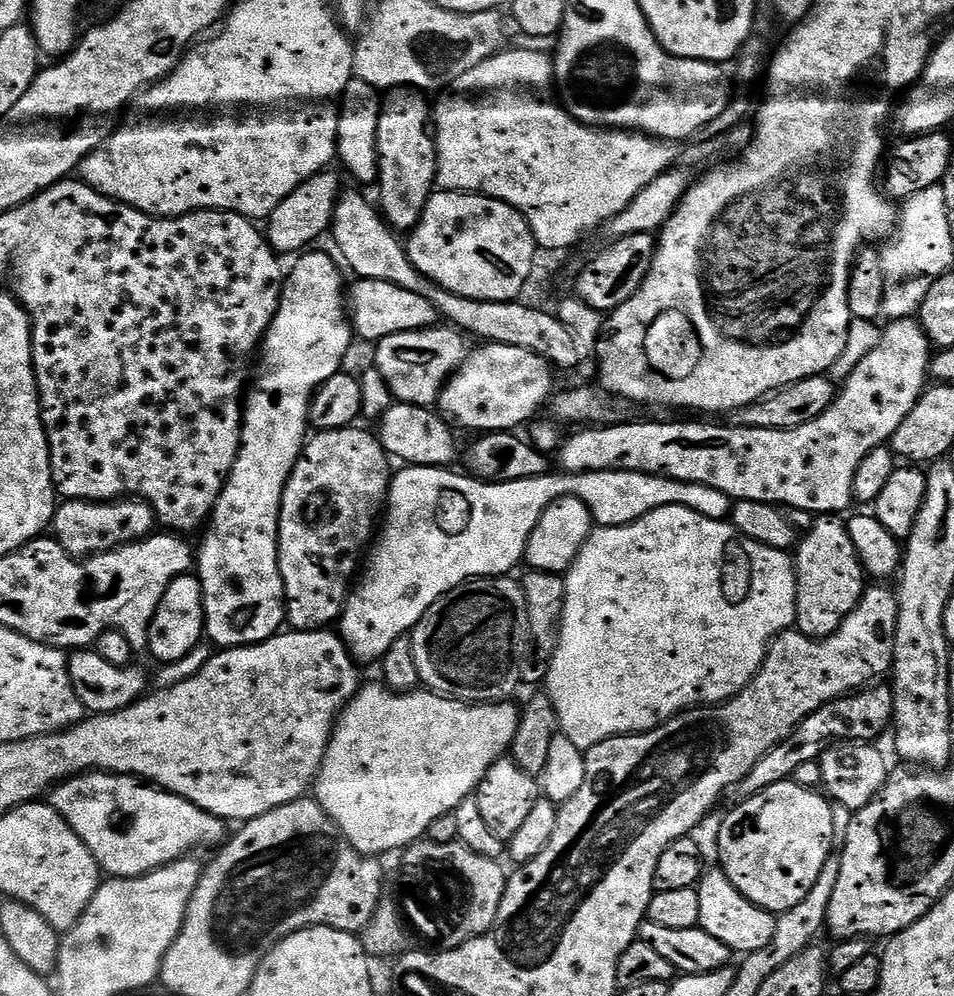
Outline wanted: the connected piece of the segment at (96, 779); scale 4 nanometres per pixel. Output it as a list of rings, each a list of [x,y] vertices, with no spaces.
[[[99,770],[73,776],[51,789],[50,803],[55,812],[68,823],[70,830],[82,838],[90,854],[94,854],[96,863],[112,878],[144,876],[155,868],[195,853],[195,848],[219,849],[226,840],[226,824],[219,816],[194,806],[186,798],[165,792],[163,788],[157,788],[151,783],[141,782],[135,776],[118,776],[115,772]]]

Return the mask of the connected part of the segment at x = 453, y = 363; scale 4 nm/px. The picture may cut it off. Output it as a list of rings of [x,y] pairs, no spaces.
[[[455,327],[423,328],[421,332],[403,332],[375,345],[374,367],[386,378],[393,397],[406,404],[432,406],[440,399],[445,384],[464,363],[465,337]]]

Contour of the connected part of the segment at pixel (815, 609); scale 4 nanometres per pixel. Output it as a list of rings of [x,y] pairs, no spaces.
[[[824,514],[816,518],[811,528],[803,533],[795,549],[794,563],[796,566],[795,627],[803,636],[809,636],[812,640],[824,640],[830,634],[834,634],[838,626],[842,626],[844,619],[856,609],[866,587],[864,565],[861,564],[860,556],[850,538],[847,523],[832,514]]]

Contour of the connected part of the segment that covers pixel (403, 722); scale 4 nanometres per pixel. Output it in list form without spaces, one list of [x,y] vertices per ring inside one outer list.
[[[377,682],[369,686],[361,687],[355,698],[344,706],[339,720],[336,721],[332,738],[328,742],[328,749],[324,755],[324,761],[320,772],[316,775],[314,785],[314,799],[326,810],[326,814],[337,826],[340,833],[347,838],[350,846],[358,850],[364,856],[373,858],[383,857],[383,852],[396,852],[407,849],[409,844],[415,844],[427,837],[428,827],[438,818],[448,813],[455,813],[457,806],[462,801],[469,799],[475,793],[476,788],[482,782],[486,770],[495,760],[501,759],[511,749],[514,742],[514,734],[520,725],[520,712],[512,705],[512,702],[497,702],[495,704],[465,704],[462,700],[450,700],[447,696],[439,695],[427,690],[413,690],[410,692],[394,692],[383,683]]]

